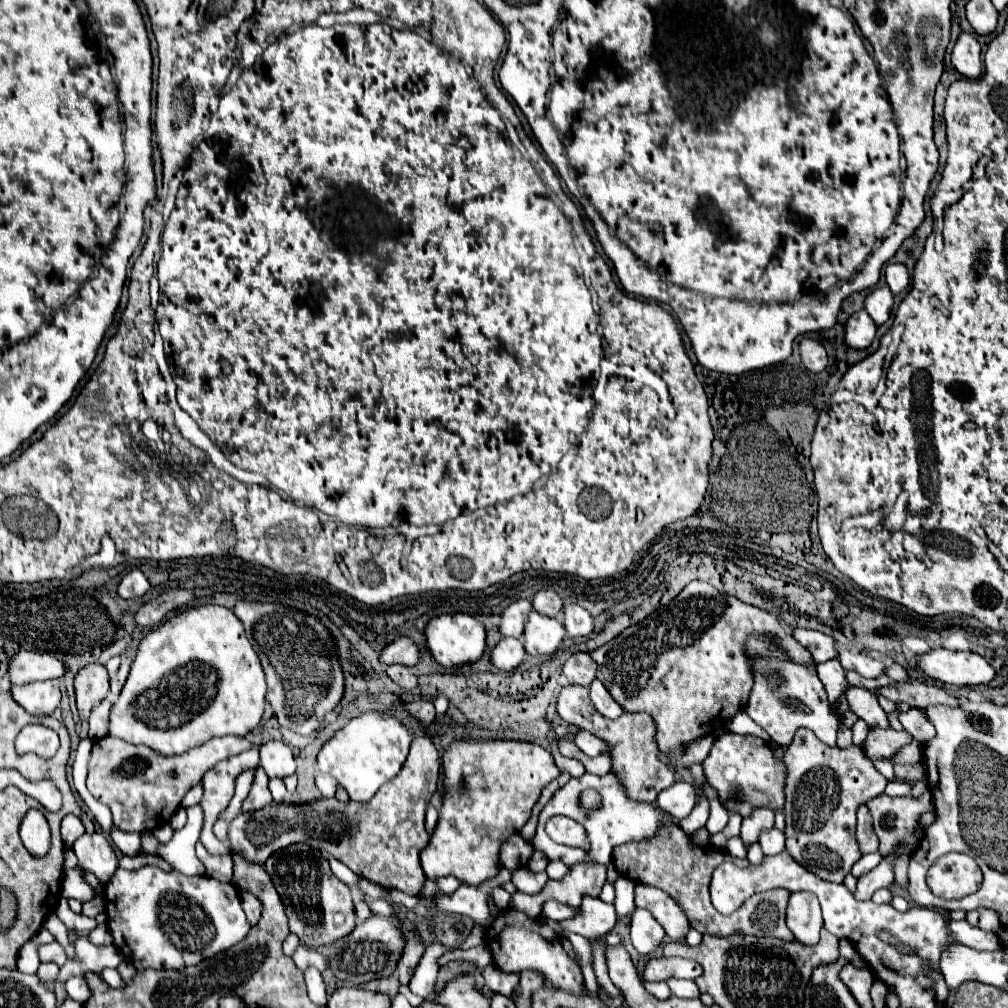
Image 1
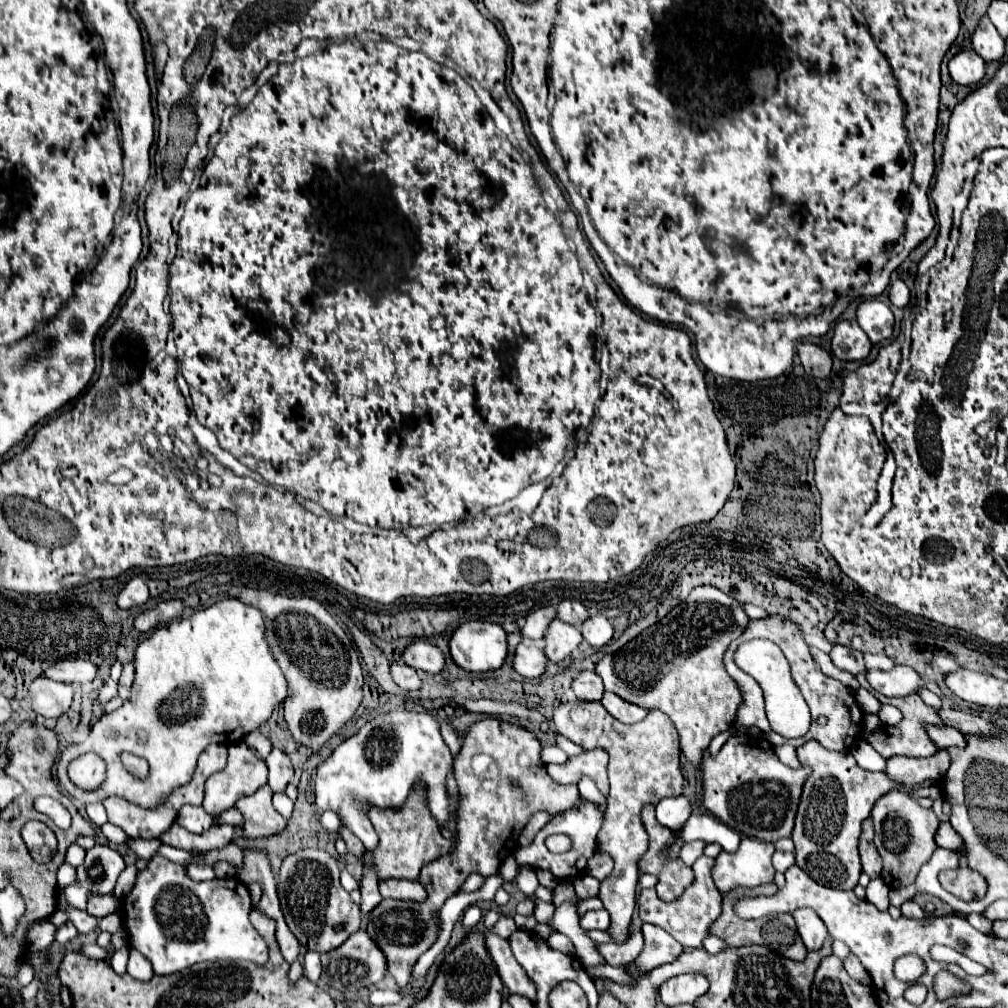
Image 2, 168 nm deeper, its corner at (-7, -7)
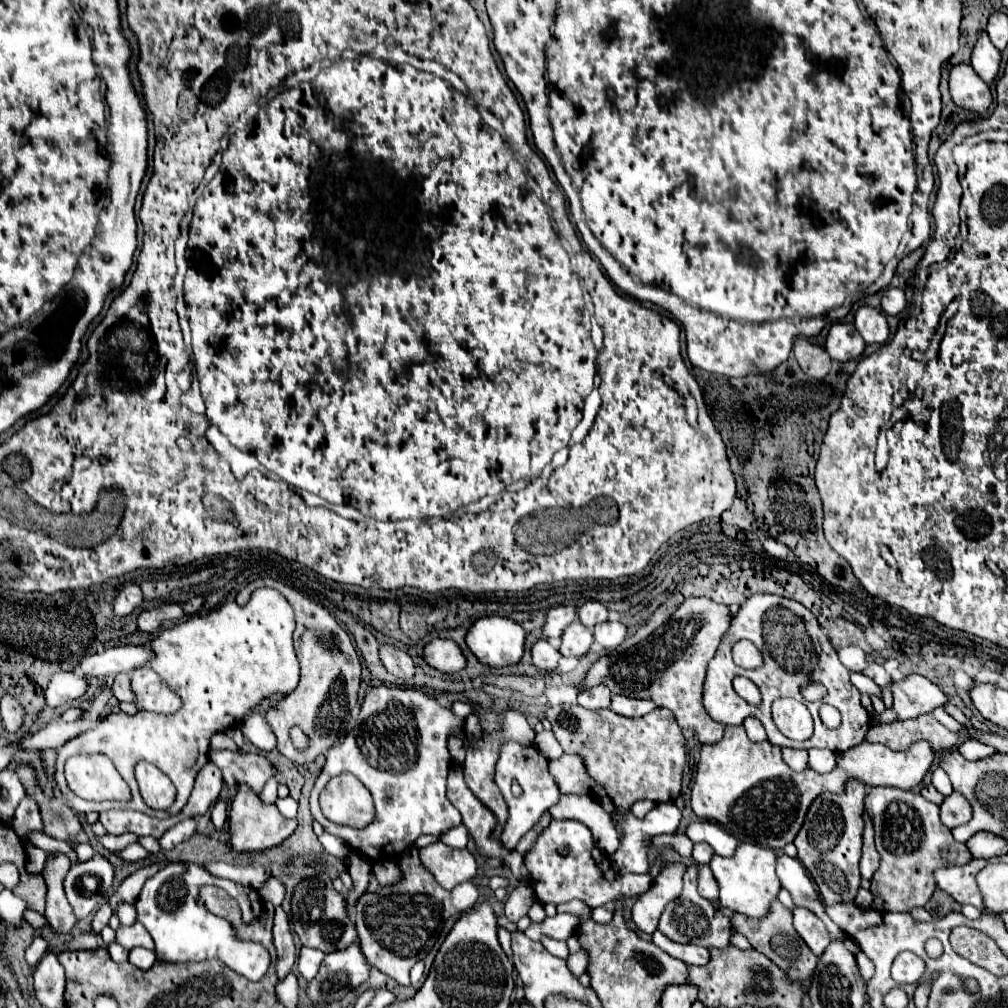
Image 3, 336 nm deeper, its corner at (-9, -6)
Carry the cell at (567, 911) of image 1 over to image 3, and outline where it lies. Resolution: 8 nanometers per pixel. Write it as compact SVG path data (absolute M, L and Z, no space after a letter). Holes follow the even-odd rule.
M608 902L606 906L600 906L600 908L592 910L592 920L594 922L600 922L600 924L610 922L612 916L614 916L614 910L616 910L616 904L614 902Z

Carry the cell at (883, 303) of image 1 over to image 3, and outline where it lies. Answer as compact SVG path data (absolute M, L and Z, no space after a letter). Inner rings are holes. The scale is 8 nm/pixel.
M872 306L858 308L854 316L854 326L866 344L884 344L890 334L886 316Z

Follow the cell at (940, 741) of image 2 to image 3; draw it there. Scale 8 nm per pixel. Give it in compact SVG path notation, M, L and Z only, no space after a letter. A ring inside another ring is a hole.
M972 738L964 740L964 742L958 746L958 750L960 750L960 754L962 754L966 760L980 760L980 758L986 758L986 756L996 754L996 750L992 750L992 746L982 744L982 742L978 742L978 740L972 740Z

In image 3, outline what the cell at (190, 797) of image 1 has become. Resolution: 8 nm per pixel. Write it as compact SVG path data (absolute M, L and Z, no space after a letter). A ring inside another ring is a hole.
M196 818L178 822L178 824L172 826L170 830L166 830L166 834L160 838L160 848L162 848L162 850L172 850L176 844L188 840L194 832L196 832Z

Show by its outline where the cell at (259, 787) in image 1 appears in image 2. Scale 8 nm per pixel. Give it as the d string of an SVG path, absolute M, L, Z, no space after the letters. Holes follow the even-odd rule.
M268 785L260 787L254 795L240 799L236 809L244 815L246 837L272 835L286 827L286 819L272 805L272 791Z

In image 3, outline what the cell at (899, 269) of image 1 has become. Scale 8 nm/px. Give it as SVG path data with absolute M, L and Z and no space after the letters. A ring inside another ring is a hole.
M888 288L884 292L884 296L882 296L882 312L884 314L896 316L896 314L900 314L904 310L904 306L906 306L906 296L904 296L902 290Z

